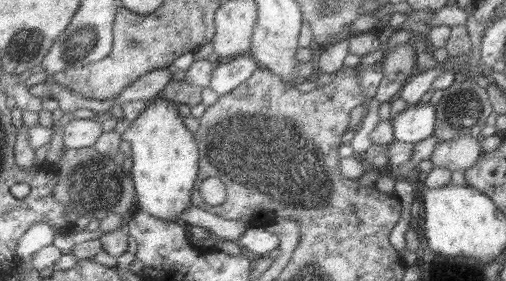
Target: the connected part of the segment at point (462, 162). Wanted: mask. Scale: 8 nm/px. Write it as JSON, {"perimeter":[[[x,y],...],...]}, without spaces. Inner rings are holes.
{"perimeter":[[[470,133],[456,136],[450,140],[437,140],[434,145],[430,162],[432,166],[450,170],[464,171],[478,160],[481,155],[480,137]]]}

